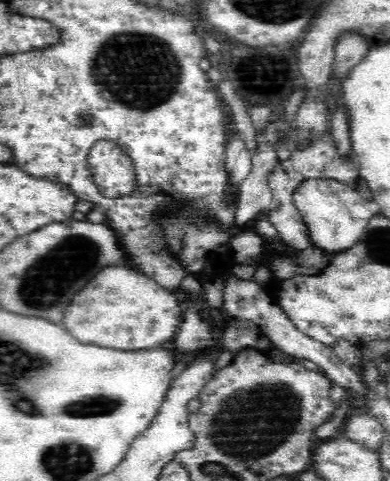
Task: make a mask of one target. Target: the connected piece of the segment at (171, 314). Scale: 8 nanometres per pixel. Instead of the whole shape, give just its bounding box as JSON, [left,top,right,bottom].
[62,267,182,351]

